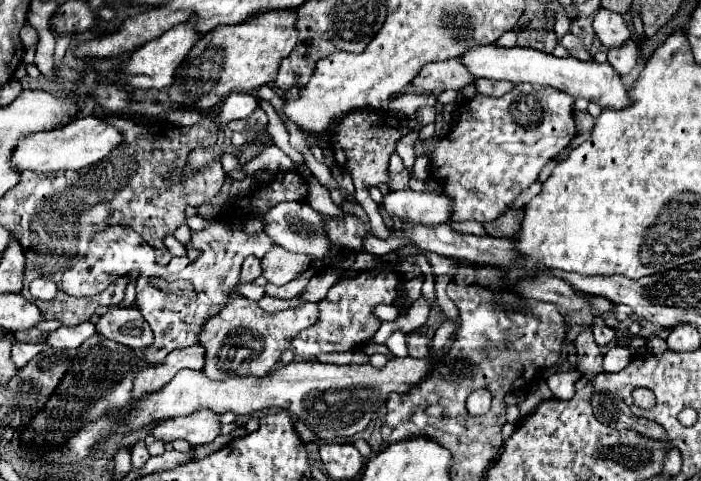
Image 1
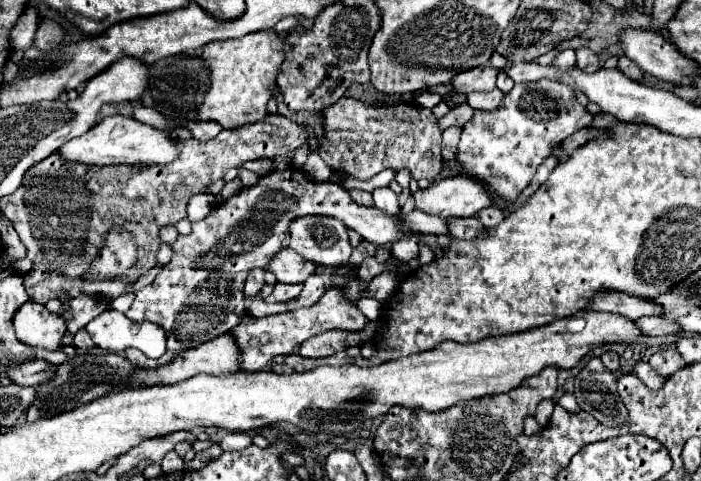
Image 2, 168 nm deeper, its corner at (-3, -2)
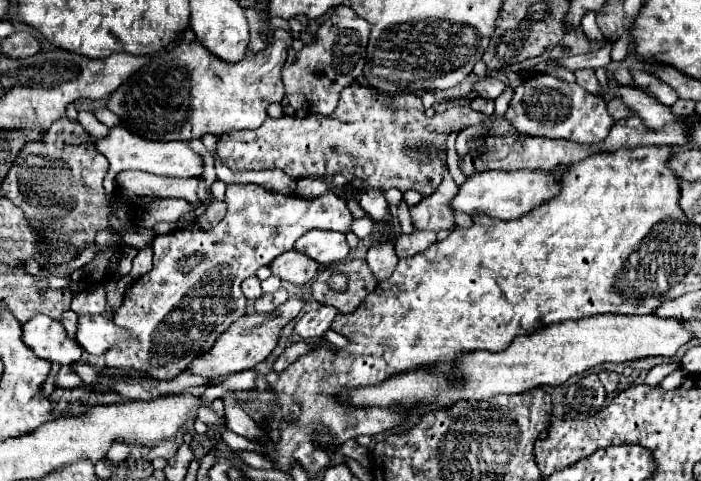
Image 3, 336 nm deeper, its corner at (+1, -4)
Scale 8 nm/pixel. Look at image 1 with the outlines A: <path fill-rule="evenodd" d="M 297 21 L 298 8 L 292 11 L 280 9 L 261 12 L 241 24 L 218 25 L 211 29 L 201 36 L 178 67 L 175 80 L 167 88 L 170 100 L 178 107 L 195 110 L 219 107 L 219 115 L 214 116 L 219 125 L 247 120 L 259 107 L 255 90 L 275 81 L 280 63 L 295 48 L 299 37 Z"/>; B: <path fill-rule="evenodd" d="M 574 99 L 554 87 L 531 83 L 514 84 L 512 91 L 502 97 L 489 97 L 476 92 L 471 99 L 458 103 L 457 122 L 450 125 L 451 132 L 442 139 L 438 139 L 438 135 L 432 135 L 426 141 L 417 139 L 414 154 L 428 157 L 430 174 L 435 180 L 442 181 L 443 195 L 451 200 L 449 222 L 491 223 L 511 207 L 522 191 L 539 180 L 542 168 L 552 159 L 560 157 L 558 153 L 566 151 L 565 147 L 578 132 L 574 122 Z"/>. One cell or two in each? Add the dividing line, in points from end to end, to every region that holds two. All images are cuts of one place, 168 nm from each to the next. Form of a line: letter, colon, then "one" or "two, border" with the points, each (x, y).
A: two, border (253, 93), (251, 91), (233, 91), (217, 106)
B: one

